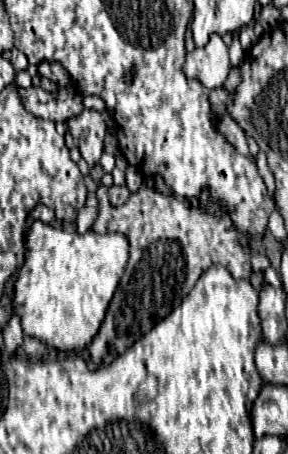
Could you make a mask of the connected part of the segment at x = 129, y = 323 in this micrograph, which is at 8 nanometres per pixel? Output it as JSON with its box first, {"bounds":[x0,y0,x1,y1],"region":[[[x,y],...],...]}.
{"bounds":[89,186,251,364],"region":[[[105,186],[97,188],[95,198],[97,218],[93,232],[121,232],[129,240],[129,264],[109,304],[107,316],[89,346],[95,364],[103,364],[109,352],[125,352],[143,336],[143,326],[145,332],[149,332],[161,322],[181,304],[211,264],[225,266],[233,278],[251,276],[251,244],[227,214],[215,216],[201,206],[193,206],[189,200],[165,196],[149,186],[141,186],[123,206],[111,206]]]}

